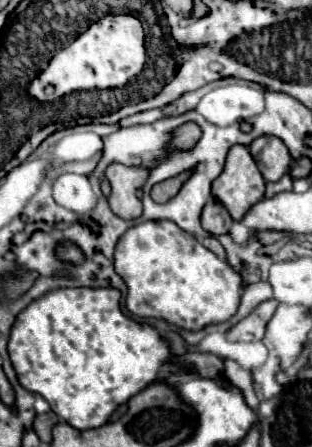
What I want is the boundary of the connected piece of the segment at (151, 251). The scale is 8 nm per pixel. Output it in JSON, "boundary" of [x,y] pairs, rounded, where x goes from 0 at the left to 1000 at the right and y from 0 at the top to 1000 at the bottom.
{"boundary":[[[478,492],[420,506],[375,541],[362,591],[407,640],[401,685],[446,711],[522,711],[587,738],[651,738],[760,698],[772,617],[561,497]]]}

